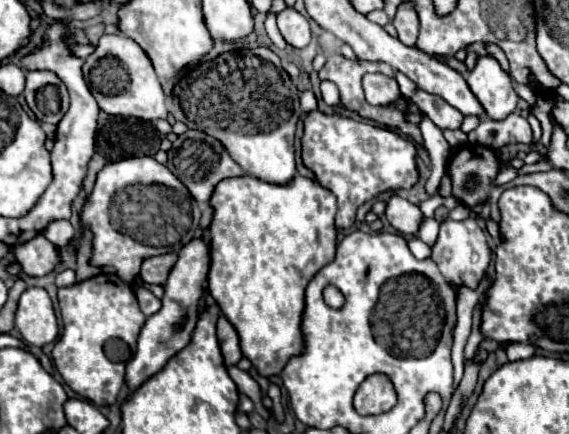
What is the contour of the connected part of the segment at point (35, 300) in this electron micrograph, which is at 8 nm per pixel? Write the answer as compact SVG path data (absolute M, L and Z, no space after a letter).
M30 287L22 293L16 311L16 329L28 345L44 347L56 341L58 323L48 293L40 287Z

